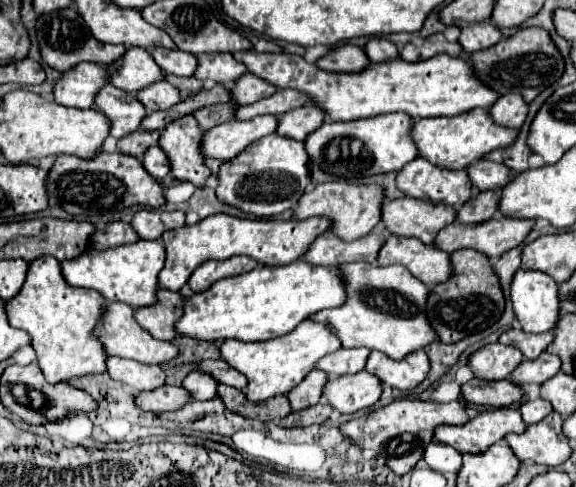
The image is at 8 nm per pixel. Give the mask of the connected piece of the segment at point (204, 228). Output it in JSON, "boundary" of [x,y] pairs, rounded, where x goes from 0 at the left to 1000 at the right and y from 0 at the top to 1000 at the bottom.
{"boundary":[[[368,439],[351,448],[333,464],[316,464],[306,472],[288,472],[281,480],[288,505],[288,542],[274,563],[278,591],[313,595],[330,563],[358,534],[389,534],[410,522],[441,530],[455,546],[490,546],[517,534],[517,526],[535,509],[535,501],[569,472],[573,456],[566,448],[531,448],[531,452],[424,452],[396,439]]]}

